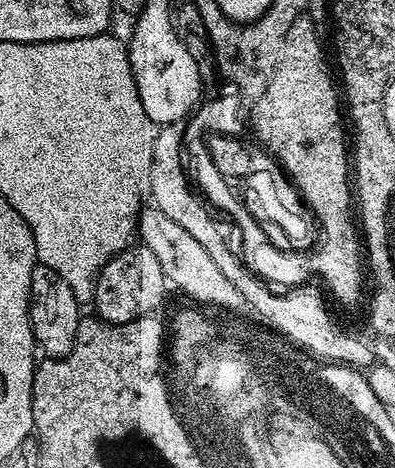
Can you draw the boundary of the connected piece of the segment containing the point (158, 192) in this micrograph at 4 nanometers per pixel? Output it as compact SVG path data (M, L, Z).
M181 124L163 125L158 129L149 191L152 201L154 197L153 204L157 209L164 211L168 219L180 223L180 227L184 227L184 231L188 231L188 235L192 235L192 239L196 239L196 243L200 243L200 247L208 251L216 267L220 267L220 271L228 278L228 283L232 283L232 287L236 287L236 291L244 295L249 308L254 308L259 322L265 323L287 341L293 342L294 345L323 362L351 365L360 369L371 366L377 360L375 342L362 339L338 326L337 319L326 310L327 298L321 292L318 294L314 289L294 287L287 292L290 293L287 297L281 297L278 294L281 292L275 291L261 277L256 276L242 260L239 250L235 246L234 249L230 246L229 239L222 234L221 227L214 222L215 214L208 208L207 202L195 192L189 180L186 182L188 173L186 169L182 170L182 163L184 167L182 132Z

